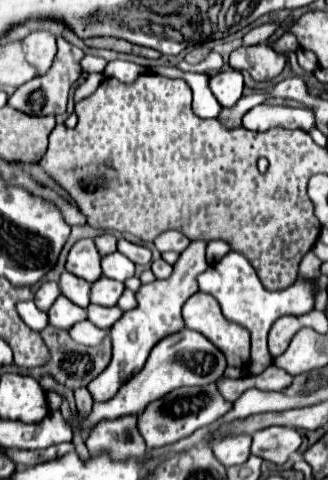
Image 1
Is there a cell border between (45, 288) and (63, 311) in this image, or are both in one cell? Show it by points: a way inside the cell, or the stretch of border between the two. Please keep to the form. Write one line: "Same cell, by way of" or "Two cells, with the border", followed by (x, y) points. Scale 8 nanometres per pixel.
Two cells, with the border (47, 313), (50, 309), (50, 306), (54, 303), (54, 300), (56, 300), (56, 298), (58, 298), (58, 296), (61, 295)

